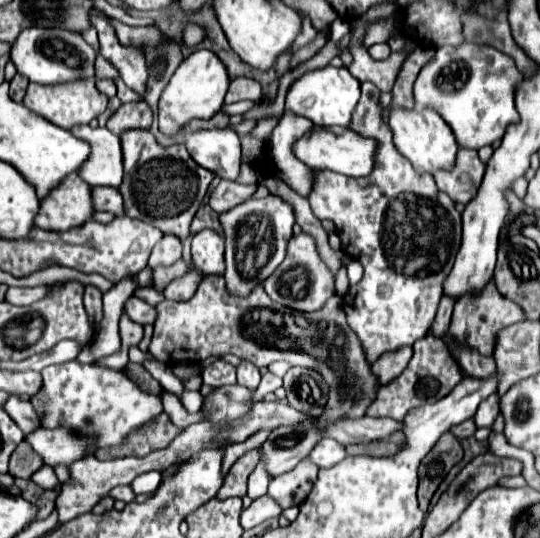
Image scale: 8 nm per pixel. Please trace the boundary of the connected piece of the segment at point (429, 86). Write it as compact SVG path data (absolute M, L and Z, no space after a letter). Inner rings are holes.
M459 44L459 46L441 46L437 48L433 60L429 60L413 86L415 108L433 108L453 130L461 148L479 150L491 146L495 140L501 140L509 124L517 124L519 114L515 110L515 86L521 82L521 72L517 70L513 58L485 44Z

